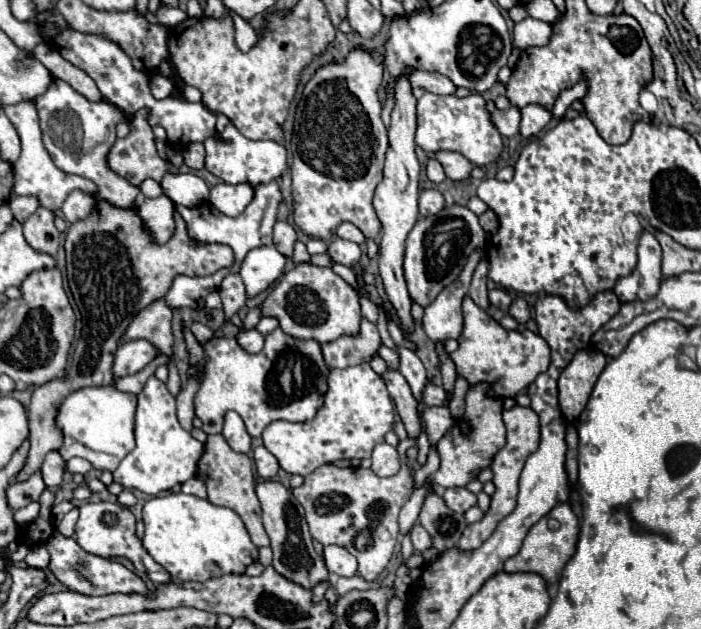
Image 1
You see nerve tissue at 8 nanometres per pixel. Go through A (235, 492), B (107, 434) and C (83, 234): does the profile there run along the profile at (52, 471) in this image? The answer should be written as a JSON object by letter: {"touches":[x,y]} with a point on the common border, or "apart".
{"A":"apart","B":{"touches":[61,456]},"C":{"touches":[45,456]}}

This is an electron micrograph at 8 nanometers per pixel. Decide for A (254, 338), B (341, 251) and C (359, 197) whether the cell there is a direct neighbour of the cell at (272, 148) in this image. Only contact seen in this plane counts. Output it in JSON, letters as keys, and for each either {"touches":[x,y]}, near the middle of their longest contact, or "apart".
{"A":"apart","B":"apart","C":{"touches":[288,160]}}

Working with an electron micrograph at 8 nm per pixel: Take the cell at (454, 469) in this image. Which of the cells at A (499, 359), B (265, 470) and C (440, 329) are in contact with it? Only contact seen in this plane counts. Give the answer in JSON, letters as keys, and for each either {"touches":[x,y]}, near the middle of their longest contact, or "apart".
{"A":{"touches":[486,390]},"B":"apart","C":"apart"}

